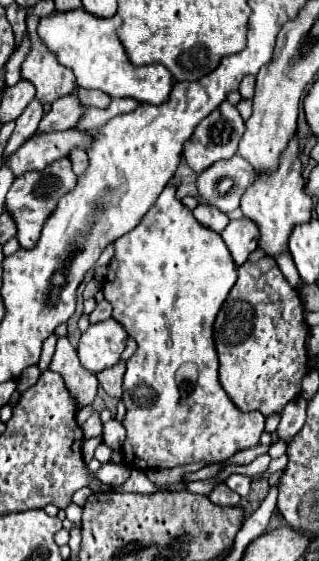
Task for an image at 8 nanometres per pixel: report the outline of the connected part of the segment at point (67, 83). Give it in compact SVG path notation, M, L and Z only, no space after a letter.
M39 16L27 18L27 30L31 34L31 52L21 66L21 78L31 80L37 88L37 100L41 104L53 104L57 98L71 94L75 86L75 74L67 66L61 66L53 52L37 36Z

